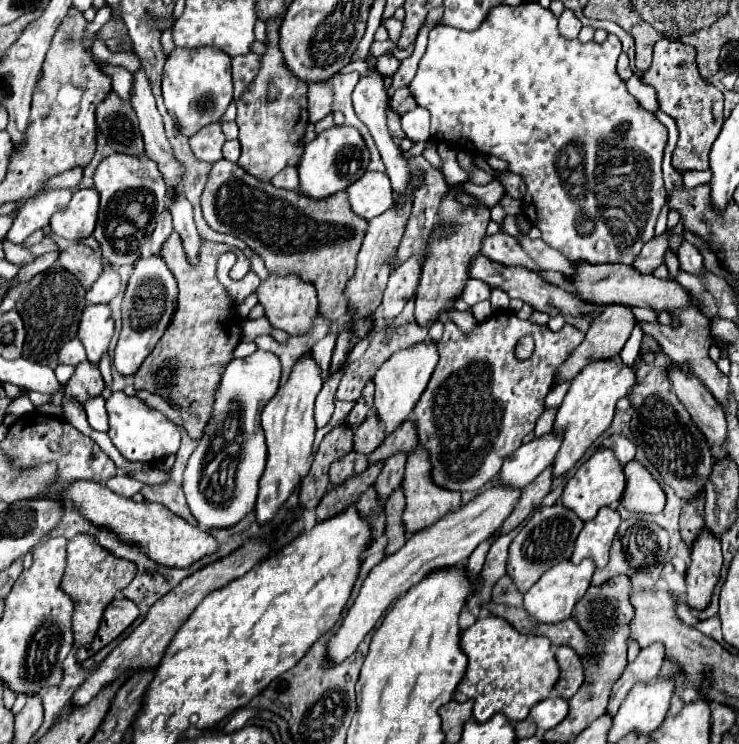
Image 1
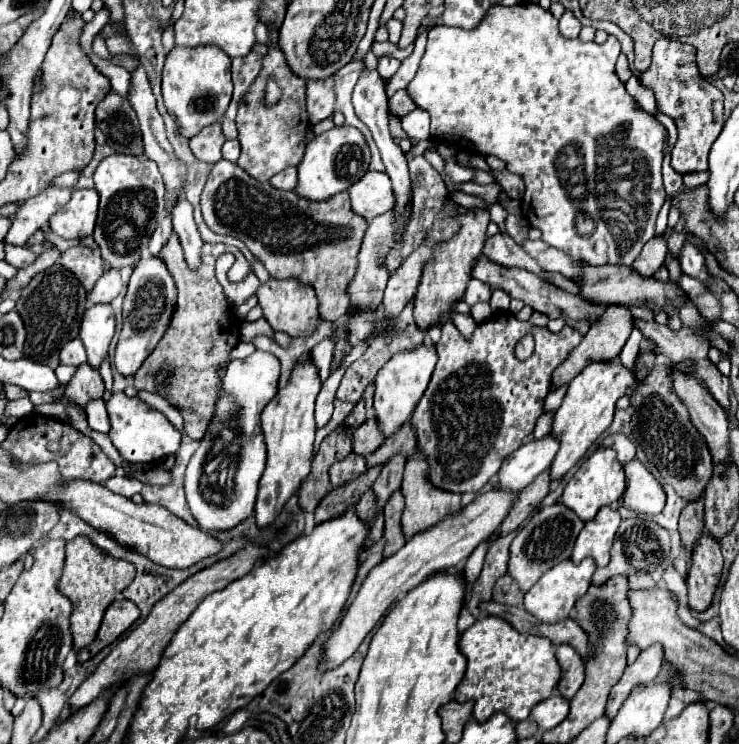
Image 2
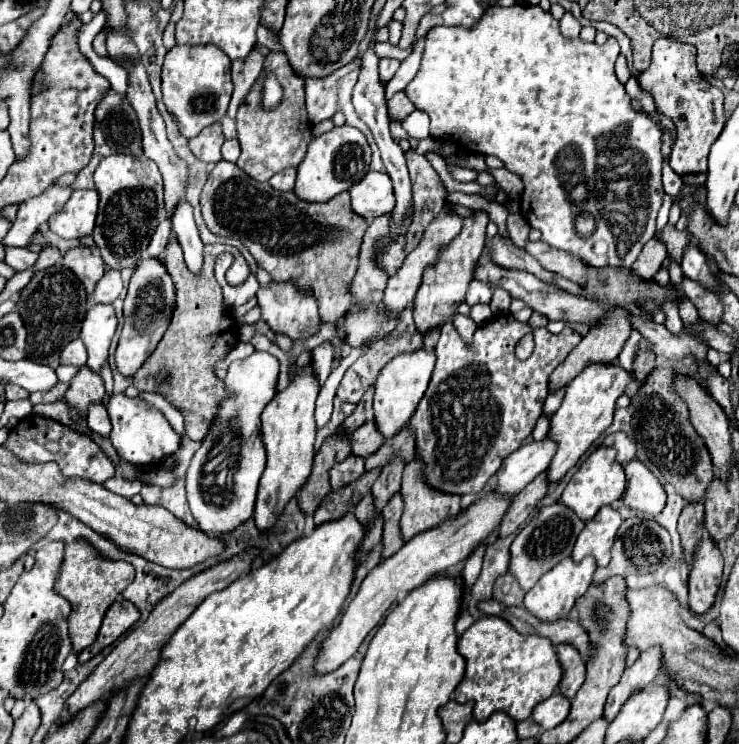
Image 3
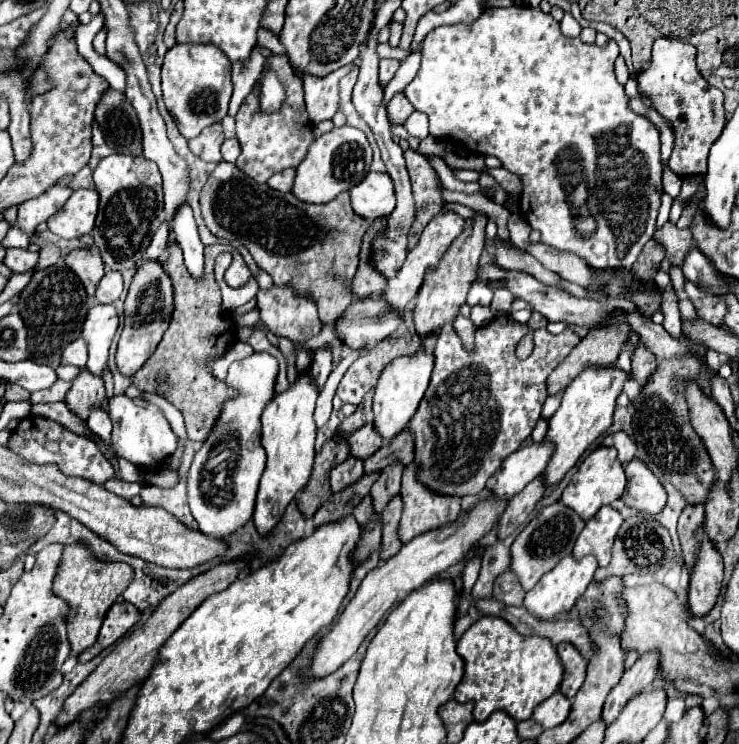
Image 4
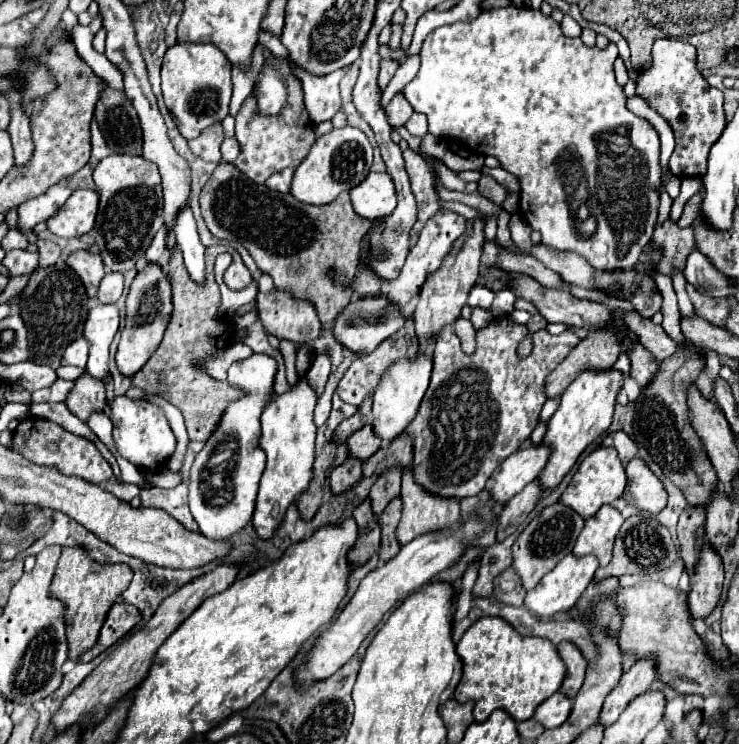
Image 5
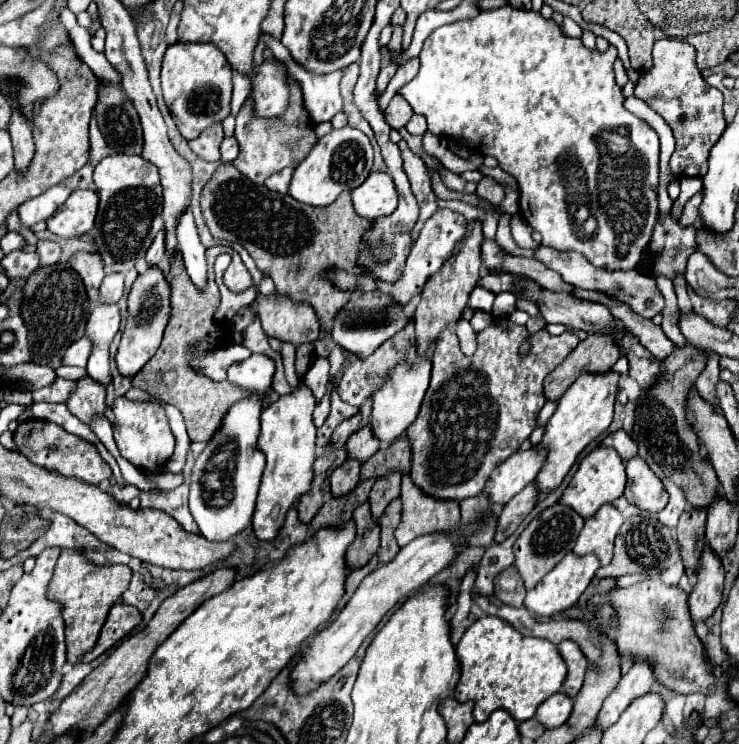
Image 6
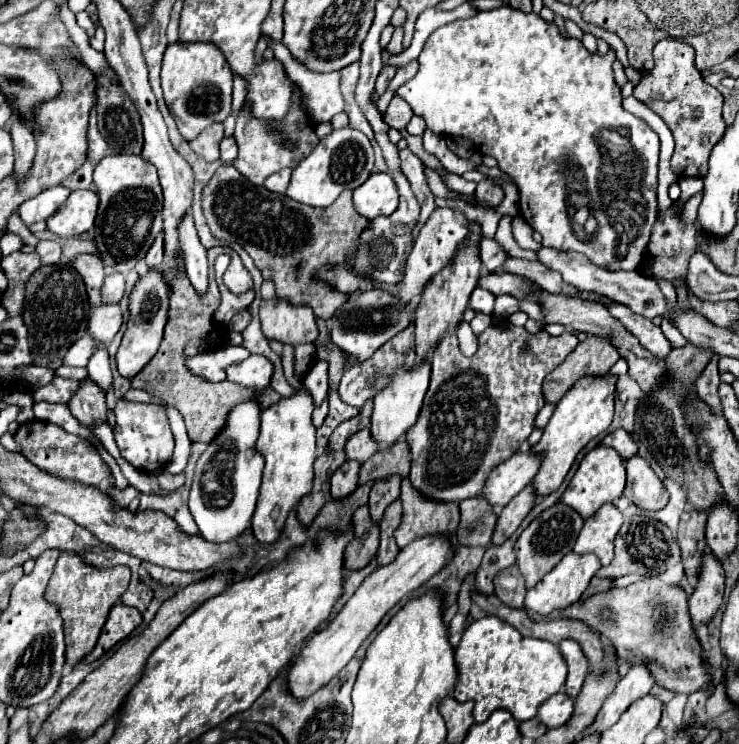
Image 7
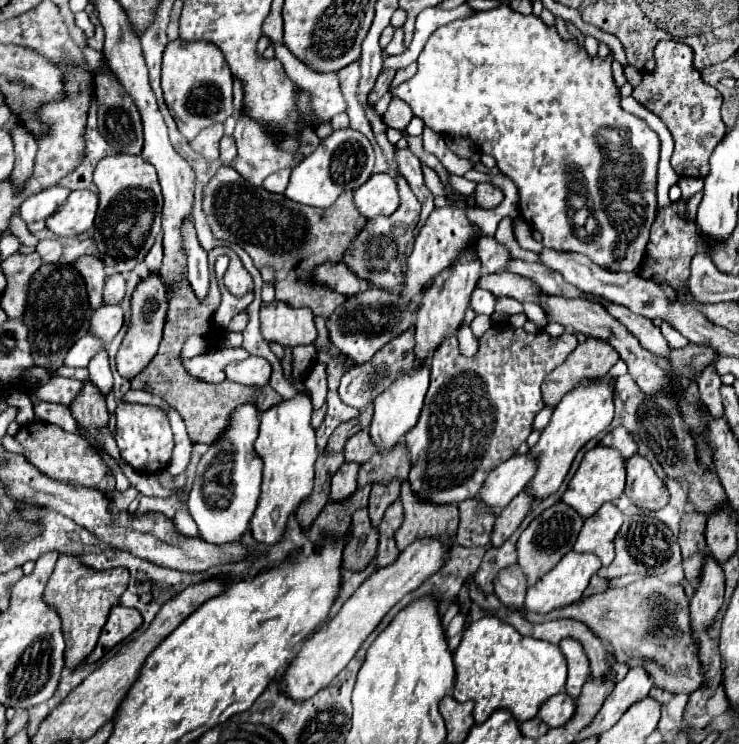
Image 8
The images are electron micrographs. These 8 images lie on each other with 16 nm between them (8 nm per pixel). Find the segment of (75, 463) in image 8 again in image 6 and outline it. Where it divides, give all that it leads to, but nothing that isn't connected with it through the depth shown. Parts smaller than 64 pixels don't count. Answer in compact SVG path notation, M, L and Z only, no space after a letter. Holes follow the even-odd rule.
M38 418L22 422L18 426L16 434L14 434L14 442L18 444L18 452L24 454L32 464L36 464L40 468L46 468L46 470L52 470L52 472L56 472L64 478L78 478L78 480L82 480L86 484L94 484L94 486L112 478L112 470L102 460L96 446L90 444L88 440L80 438L80 436L74 436L74 434L66 432L58 424L38 420Z

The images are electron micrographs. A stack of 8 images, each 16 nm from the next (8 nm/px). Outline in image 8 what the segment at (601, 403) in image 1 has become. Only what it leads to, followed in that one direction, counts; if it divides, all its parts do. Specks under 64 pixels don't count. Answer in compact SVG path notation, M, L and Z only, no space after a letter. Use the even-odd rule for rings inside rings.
M606 380L582 382L568 396L564 396L562 402L554 410L548 428L542 432L540 440L528 450L528 456L532 456L538 462L536 474L532 476L532 480L526 486L528 496L532 496L534 500L540 500L540 498L548 498L550 494L558 492L560 484L564 482L564 478L572 466L576 452L590 438L594 438L596 434L606 430L612 422L612 416L614 416L612 384Z

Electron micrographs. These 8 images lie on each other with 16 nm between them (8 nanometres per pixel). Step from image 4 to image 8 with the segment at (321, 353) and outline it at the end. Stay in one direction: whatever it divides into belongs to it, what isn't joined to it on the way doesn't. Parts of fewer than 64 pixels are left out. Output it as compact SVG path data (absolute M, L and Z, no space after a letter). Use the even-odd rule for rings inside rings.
M316 364L312 368L312 372L306 376L304 384L312 394L312 408L320 410L322 404L326 402L326 372L324 372L324 364Z

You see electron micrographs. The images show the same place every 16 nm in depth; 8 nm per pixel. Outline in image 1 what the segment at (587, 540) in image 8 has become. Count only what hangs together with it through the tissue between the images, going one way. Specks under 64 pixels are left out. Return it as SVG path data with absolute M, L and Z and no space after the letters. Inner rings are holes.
M608 506L600 508L596 518L584 524L574 546L572 562L578 564L584 558L592 558L598 568L604 568L608 564L610 546L618 526L620 526L620 514Z

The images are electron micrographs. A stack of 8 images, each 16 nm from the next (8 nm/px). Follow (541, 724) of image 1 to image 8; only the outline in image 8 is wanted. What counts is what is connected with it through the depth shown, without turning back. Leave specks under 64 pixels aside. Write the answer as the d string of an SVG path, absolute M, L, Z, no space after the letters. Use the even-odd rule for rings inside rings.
M560 692L556 696L552 696L550 700L546 700L538 712L540 720L544 720L550 728L554 726L562 726L566 724L576 712L576 700L572 696L568 696L566 692Z

